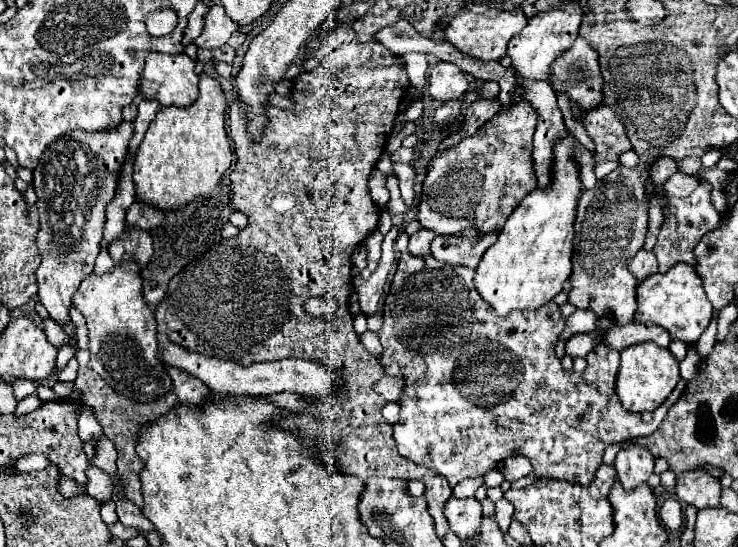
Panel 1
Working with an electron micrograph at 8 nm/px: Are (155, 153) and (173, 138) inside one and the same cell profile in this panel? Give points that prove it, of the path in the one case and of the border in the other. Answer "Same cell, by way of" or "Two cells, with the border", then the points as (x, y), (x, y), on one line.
Same cell, by way of (164, 146)

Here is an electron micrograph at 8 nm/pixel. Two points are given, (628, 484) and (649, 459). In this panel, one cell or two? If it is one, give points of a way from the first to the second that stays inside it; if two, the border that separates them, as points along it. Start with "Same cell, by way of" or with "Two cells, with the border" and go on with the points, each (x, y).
Same cell, by way of (634, 467)

